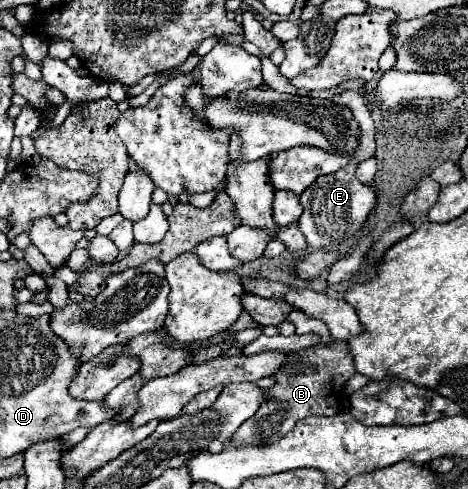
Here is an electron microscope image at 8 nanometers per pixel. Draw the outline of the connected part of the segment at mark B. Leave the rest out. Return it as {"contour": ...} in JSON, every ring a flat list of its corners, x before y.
{"contour":[[332,341,332,343,316,343,314,347,288,353,286,363,272,375,276,383,272,387,266,387,268,399,258,407,258,411,236,431,234,439,236,443,272,443,286,435,300,419,306,419,308,415,336,415,340,393,344,383,356,373,352,367,352,355,348,353,348,347,344,341]]}

